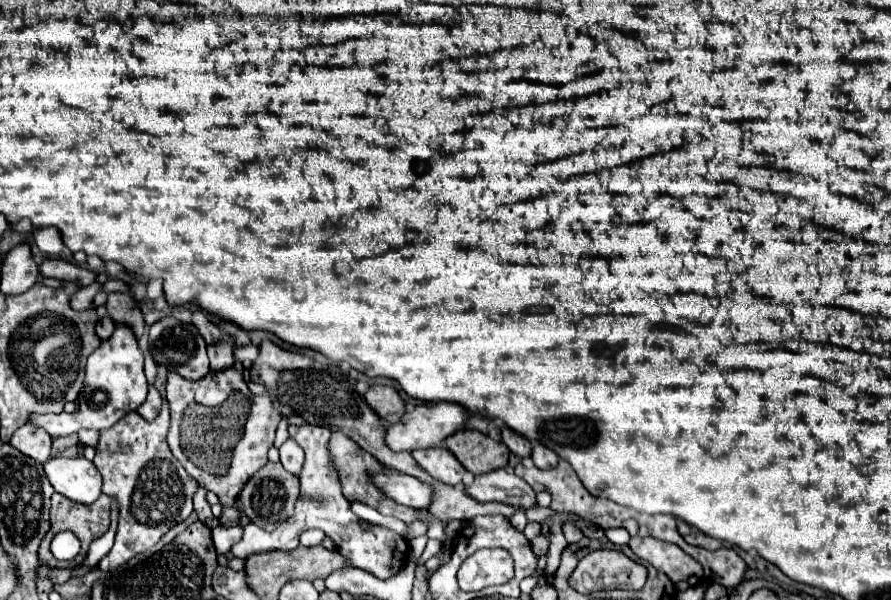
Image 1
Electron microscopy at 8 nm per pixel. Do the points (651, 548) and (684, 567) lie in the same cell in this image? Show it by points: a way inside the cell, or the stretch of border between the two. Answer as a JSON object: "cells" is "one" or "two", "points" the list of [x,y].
{"cells":"one","points":[[668,562]]}

